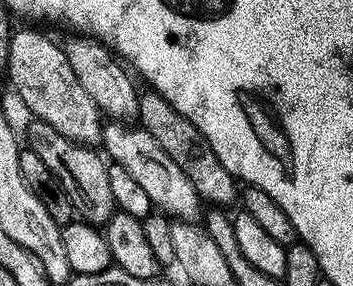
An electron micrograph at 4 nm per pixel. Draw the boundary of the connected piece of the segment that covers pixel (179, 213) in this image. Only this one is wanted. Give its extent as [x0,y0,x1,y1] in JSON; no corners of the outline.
[101,121,204,223]

